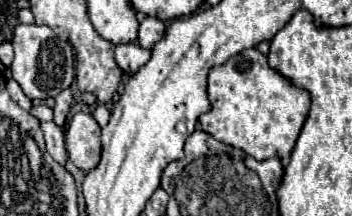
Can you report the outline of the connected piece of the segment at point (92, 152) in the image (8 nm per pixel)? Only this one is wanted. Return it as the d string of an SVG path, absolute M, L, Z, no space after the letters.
M77 112L73 114L67 134L65 146L71 162L81 170L93 170L101 160L101 128L91 114Z

